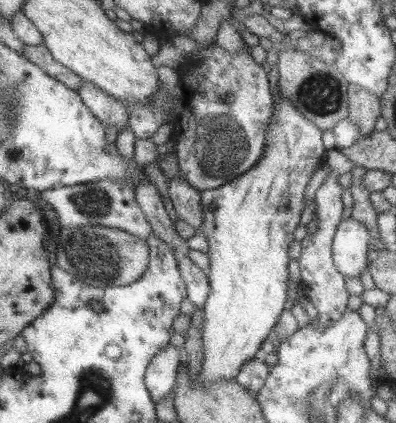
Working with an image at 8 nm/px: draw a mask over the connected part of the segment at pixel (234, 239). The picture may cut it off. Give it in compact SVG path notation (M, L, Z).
M282 92L272 96L272 116L266 126L266 144L258 162L236 176L218 186L218 188L202 191L200 205L202 221L199 235L208 243L207 258L209 272L207 282L209 294L202 307L204 321L199 330L202 338L202 365L200 380L202 384L214 380L233 380L240 366L254 359L260 345L269 337L270 330L278 322L287 301L288 284L287 264L288 247L293 241L293 232L300 223L300 214L305 206L304 188L313 170L324 163L326 149L322 146L323 130L310 120L306 120L298 112Z

